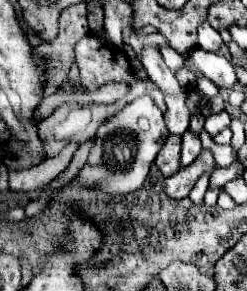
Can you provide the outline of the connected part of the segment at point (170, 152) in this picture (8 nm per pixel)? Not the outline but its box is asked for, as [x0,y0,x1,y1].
[155,136,181,178]

